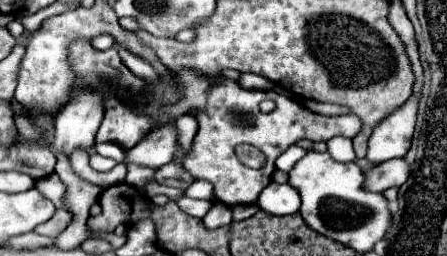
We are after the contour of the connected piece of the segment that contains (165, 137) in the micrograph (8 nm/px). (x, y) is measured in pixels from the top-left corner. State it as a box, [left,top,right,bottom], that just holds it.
[125,123,177,169]

